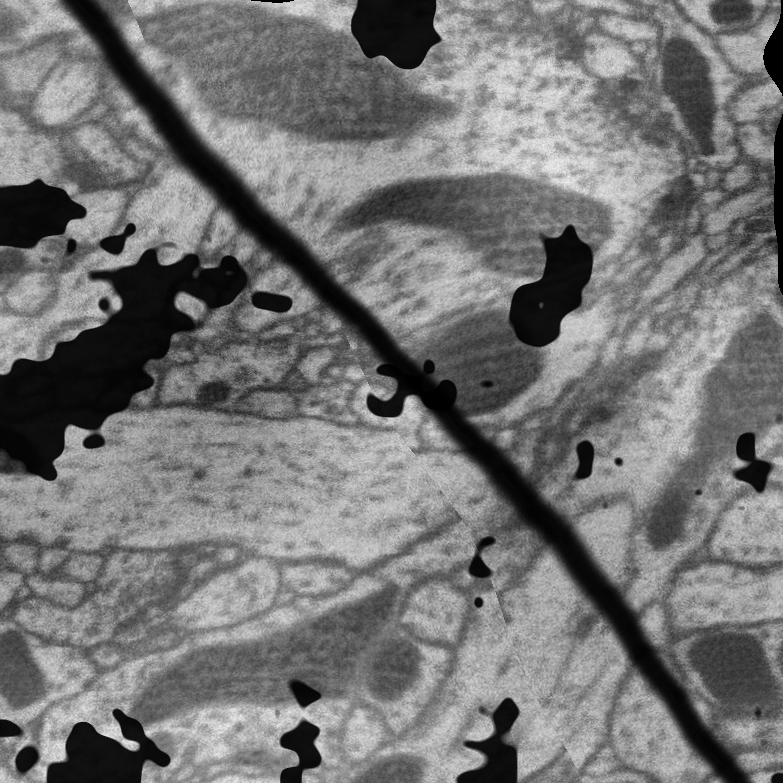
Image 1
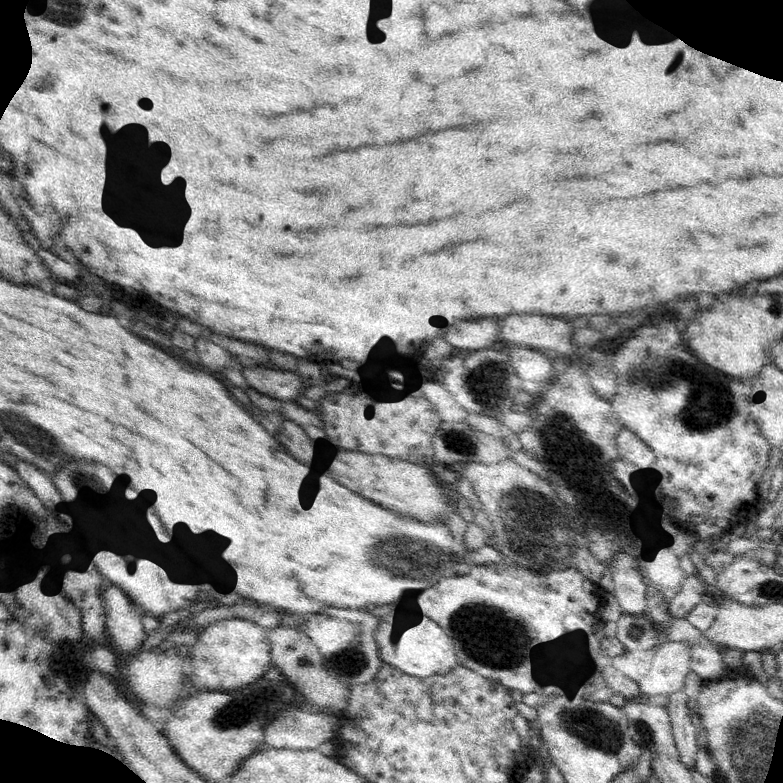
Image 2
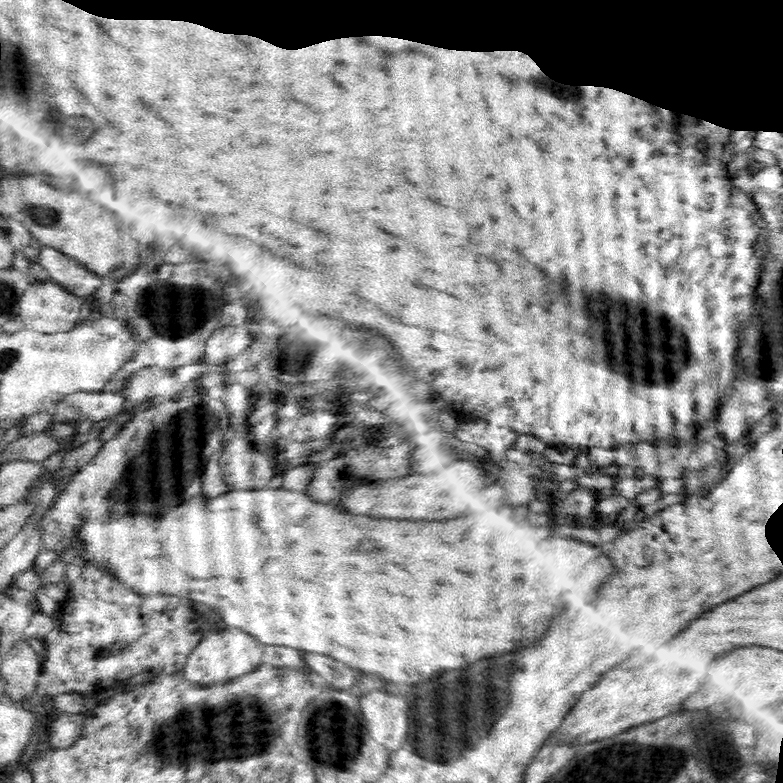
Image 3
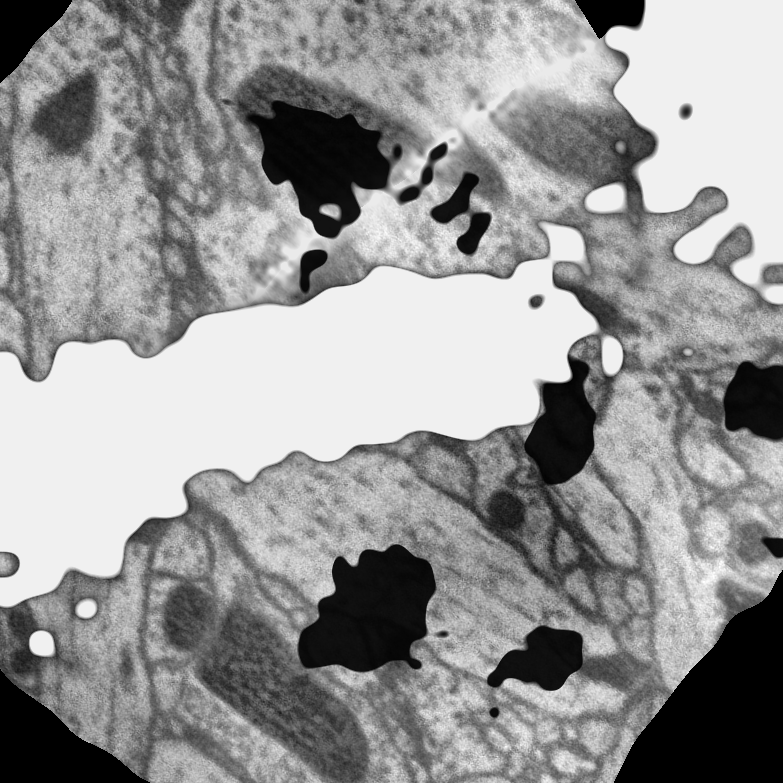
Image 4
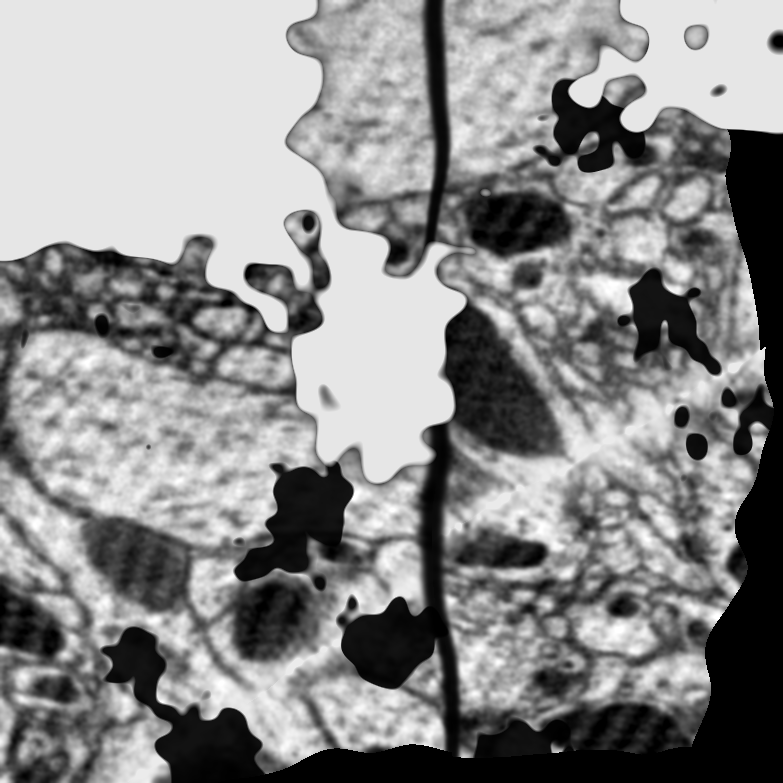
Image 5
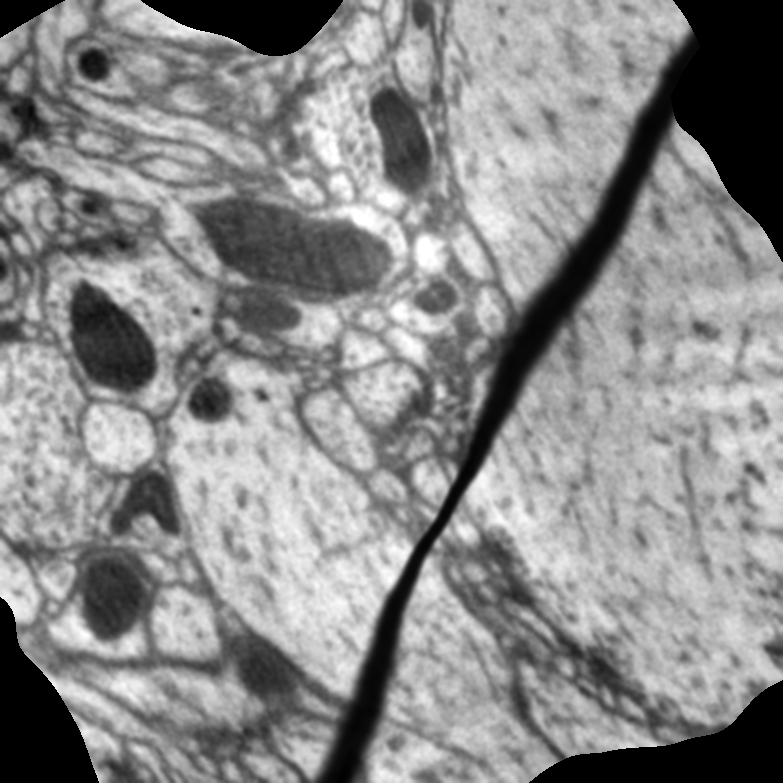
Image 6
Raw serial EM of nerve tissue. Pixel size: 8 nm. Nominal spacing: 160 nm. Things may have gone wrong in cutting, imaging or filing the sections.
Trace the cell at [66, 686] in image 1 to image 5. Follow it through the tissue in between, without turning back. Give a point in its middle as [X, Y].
[623, 557]

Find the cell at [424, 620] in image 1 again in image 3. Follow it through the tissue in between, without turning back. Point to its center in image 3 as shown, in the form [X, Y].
[384, 717]

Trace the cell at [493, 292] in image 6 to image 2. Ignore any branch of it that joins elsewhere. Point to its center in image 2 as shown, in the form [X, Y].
[470, 337]

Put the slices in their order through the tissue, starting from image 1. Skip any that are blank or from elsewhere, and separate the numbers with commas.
1, 4, 3, 5, 6, 2

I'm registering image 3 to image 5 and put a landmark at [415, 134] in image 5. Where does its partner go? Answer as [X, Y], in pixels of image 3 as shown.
[340, 263]

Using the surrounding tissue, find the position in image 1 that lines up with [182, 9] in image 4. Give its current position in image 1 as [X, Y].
[725, 213]

